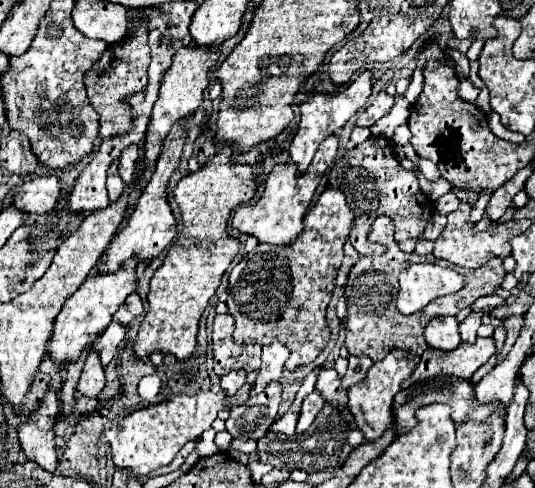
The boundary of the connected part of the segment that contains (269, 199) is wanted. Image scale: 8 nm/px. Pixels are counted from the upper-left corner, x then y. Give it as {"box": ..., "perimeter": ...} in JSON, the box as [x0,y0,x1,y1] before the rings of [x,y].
{"box":[232,135,338,245],"perimeter":[[[332,135],[330,139],[324,139],[320,143],[320,149],[316,151],[316,155],[314,155],[314,159],[312,159],[312,163],[310,163],[306,173],[296,175],[296,167],[292,163],[276,165],[270,171],[268,179],[266,179],[266,187],[264,187],[264,193],[258,199],[258,203],[240,205],[234,211],[232,227],[242,231],[242,233],[258,237],[260,243],[290,245],[296,239],[296,235],[302,231],[302,219],[304,219],[304,215],[306,215],[306,211],[310,207],[310,201],[312,201],[314,191],[316,191],[316,187],[320,183],[320,177],[324,175],[328,165],[334,161],[336,151],[338,151],[338,137]]]}

